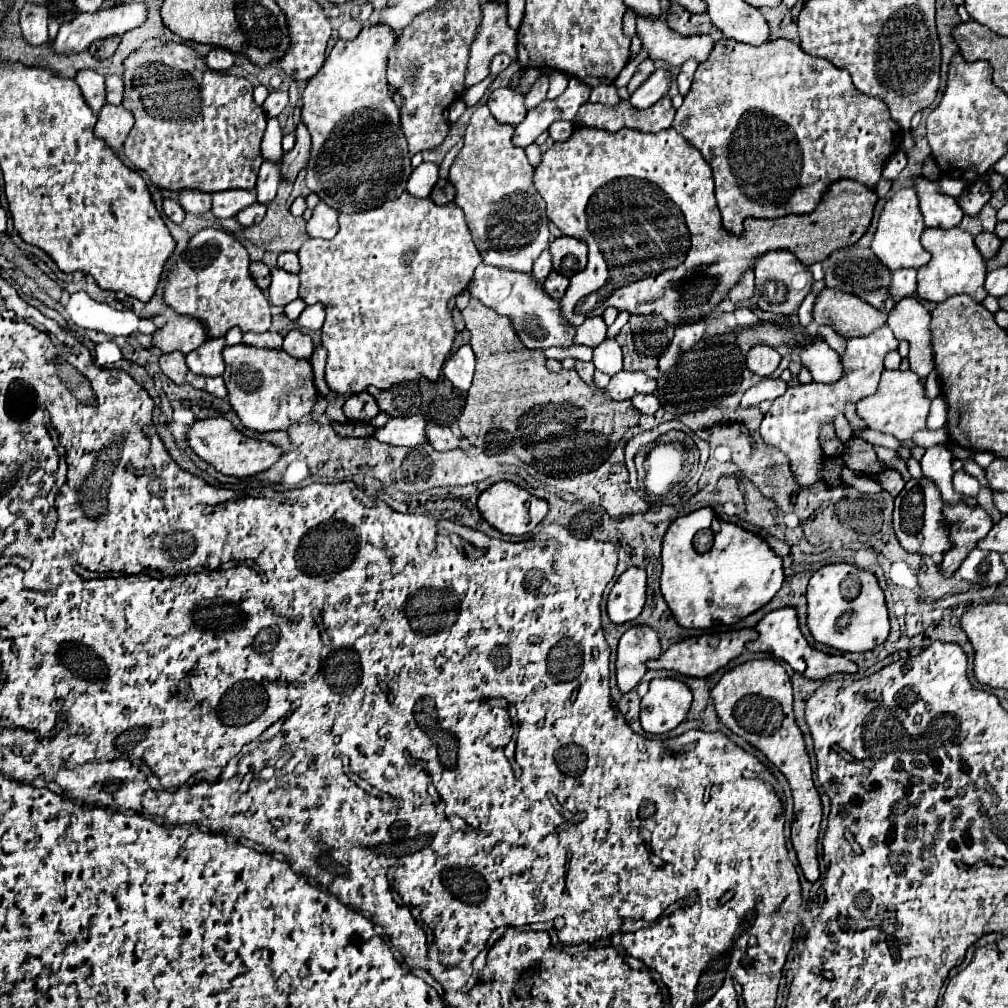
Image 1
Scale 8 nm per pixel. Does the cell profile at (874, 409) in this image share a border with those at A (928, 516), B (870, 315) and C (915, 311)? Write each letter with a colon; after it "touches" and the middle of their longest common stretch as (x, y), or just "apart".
A: apart
B: apart
C: touches (915, 373)

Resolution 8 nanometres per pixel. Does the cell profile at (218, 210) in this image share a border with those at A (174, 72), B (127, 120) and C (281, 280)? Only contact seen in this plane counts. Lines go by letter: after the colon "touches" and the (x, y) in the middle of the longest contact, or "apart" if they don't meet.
A: touches (233, 189)
B: apart
C: apart

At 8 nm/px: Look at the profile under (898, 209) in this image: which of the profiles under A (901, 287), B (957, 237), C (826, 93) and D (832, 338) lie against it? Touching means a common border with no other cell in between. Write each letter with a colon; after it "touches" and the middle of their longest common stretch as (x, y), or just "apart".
A: touches (905, 268)
B: touches (925, 249)
C: apart
D: apart

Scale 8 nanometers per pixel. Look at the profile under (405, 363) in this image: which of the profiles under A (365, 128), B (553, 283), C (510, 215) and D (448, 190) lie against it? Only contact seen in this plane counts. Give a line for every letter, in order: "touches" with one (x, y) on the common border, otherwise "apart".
A: touches (373, 208)
B: apart
C: touches (469, 230)
D: touches (438, 203)

